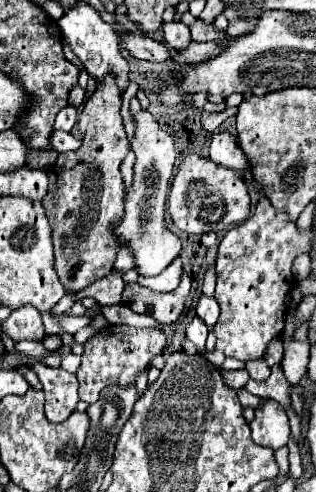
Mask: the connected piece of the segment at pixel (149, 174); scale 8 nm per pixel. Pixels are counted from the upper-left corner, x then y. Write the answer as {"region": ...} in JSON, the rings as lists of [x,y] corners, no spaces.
{"region":[[[140,112],[136,116],[136,138],[132,142],[132,152],[136,154],[134,164],[134,190],[126,196],[126,212],[120,222],[114,224],[114,232],[124,244],[134,250],[136,268],[142,276],[160,274],[180,252],[180,240],[174,232],[168,232],[164,224],[164,202],[168,192],[168,180],[176,162],[176,150],[172,136],[160,128],[150,112]]]}

